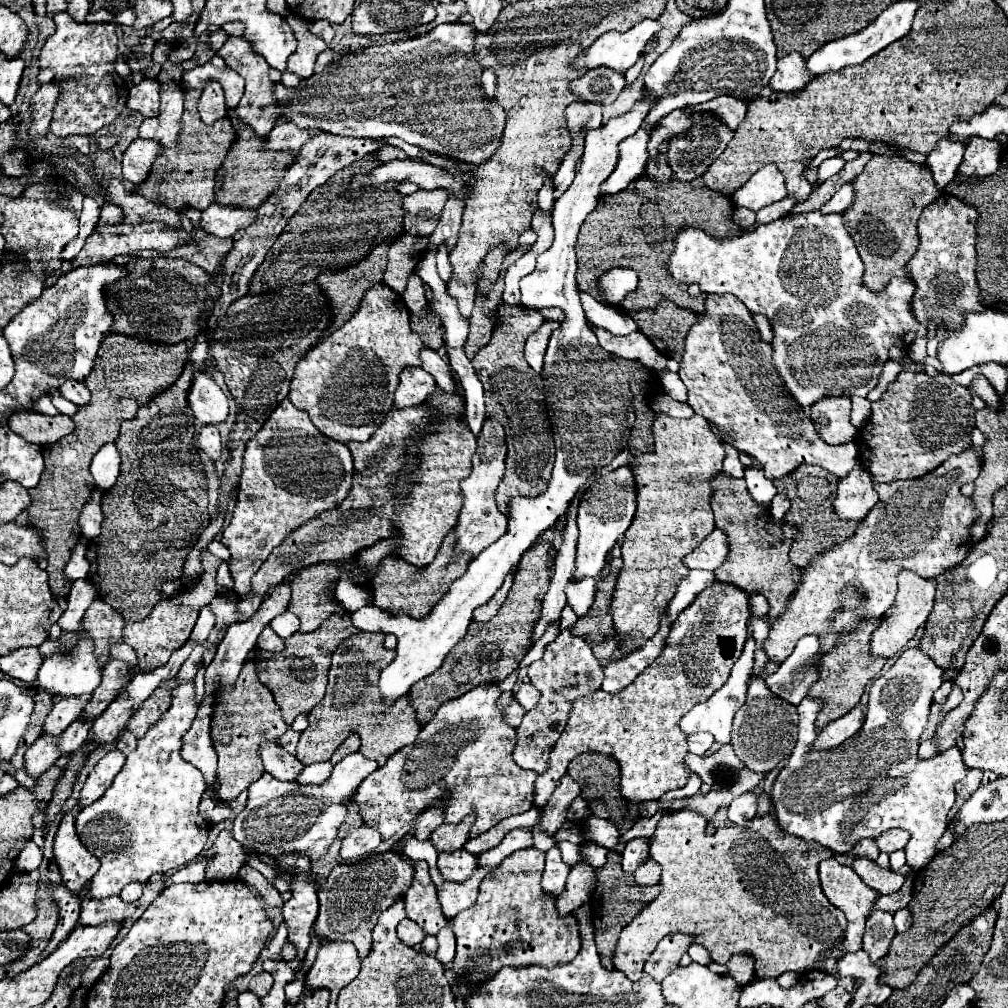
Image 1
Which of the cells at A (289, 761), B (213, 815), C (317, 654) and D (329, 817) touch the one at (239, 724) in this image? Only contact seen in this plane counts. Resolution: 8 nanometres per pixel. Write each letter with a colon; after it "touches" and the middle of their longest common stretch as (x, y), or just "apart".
A: touches (258, 753)
B: touches (218, 795)
C: touches (270, 692)
D: touches (255, 780)

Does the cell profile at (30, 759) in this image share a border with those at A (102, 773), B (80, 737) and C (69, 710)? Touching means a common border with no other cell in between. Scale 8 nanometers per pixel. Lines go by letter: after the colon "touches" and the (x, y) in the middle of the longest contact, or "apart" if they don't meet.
A: apart
B: touches (56, 747)
C: touches (50, 735)

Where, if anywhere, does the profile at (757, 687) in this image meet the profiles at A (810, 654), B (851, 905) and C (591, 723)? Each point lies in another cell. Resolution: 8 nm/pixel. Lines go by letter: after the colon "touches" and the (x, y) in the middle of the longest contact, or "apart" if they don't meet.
A: touches (778, 696)
B: apart
C: touches (748, 624)

